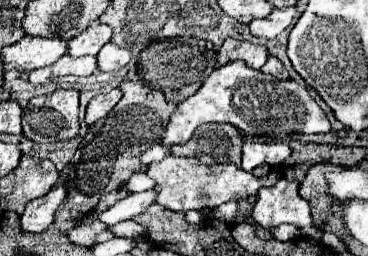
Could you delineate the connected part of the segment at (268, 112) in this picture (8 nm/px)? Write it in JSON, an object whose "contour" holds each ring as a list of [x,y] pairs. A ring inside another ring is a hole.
{"contour":[[[230,62],[216,68],[202,84],[202,88],[176,106],[172,112],[166,134],[162,138],[164,146],[184,144],[190,140],[192,132],[206,122],[232,124],[244,136],[268,136],[284,138],[288,134],[324,134],[330,132],[330,122],[322,108],[310,98],[308,90],[294,80],[276,80],[262,70],[252,70],[242,62]]]}

